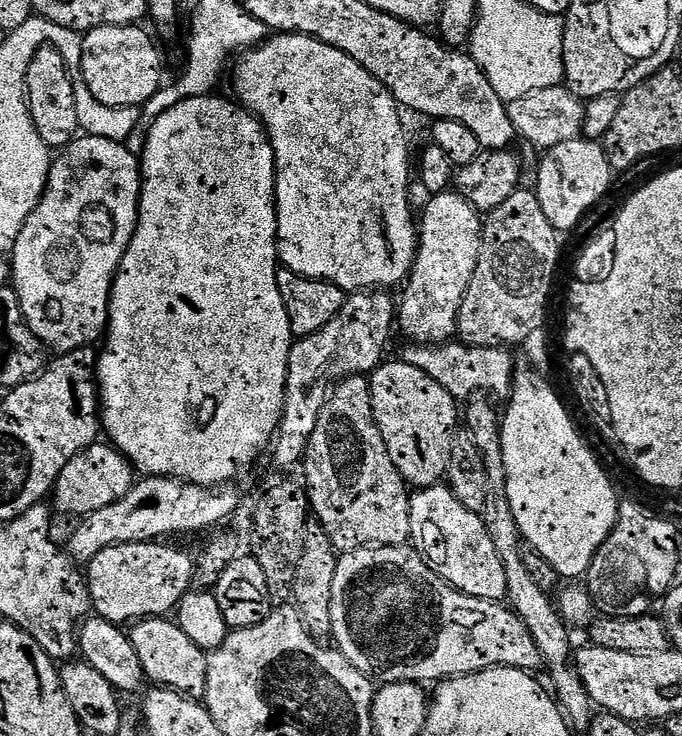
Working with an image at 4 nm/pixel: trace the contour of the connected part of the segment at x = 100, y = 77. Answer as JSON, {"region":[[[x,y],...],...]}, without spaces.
{"region":[[[132,22],[103,25],[83,33],[82,74],[86,78],[86,86],[90,86],[90,94],[94,94],[94,98],[104,106],[139,109],[140,104],[154,99],[160,88],[157,41],[134,25]]]}

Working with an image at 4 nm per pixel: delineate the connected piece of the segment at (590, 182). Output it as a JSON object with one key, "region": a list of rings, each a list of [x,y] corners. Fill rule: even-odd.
{"region":[[[577,138],[547,149],[536,172],[534,191],[546,218],[561,233],[568,232],[604,195],[612,184],[614,173],[604,153],[603,143]]]}

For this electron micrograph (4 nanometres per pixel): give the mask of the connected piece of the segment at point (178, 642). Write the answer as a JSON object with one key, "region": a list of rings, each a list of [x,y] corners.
{"region":[[[145,618],[135,621],[131,625],[130,635],[134,651],[138,654],[138,662],[142,662],[142,670],[149,681],[161,684],[161,689],[179,692],[181,696],[189,698],[203,697],[206,690],[206,666],[208,657],[203,648],[194,646],[186,634],[182,634],[180,625],[172,618]]]}

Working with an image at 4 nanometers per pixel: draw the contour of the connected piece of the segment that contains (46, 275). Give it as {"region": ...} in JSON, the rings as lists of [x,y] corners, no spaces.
{"region":[[[81,135],[72,141],[53,159],[52,168],[48,171],[48,181],[44,187],[38,206],[26,218],[26,226],[22,226],[22,234],[18,234],[18,242],[10,253],[10,284],[16,289],[18,302],[22,302],[22,314],[30,326],[30,330],[39,338],[41,345],[53,353],[73,352],[76,348],[95,345],[96,339],[105,335],[108,326],[108,303],[112,297],[112,283],[116,277],[118,266],[134,238],[134,230],[140,213],[140,186],[142,183],[142,164],[134,153],[128,149],[127,143],[101,136]]]}

